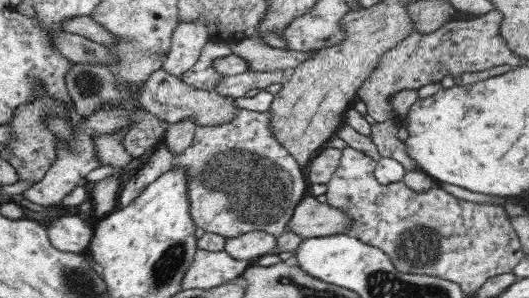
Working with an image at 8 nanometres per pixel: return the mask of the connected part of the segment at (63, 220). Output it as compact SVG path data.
M76 215L61 216L51 221L46 231L55 249L69 253L84 253L94 234L94 228Z

